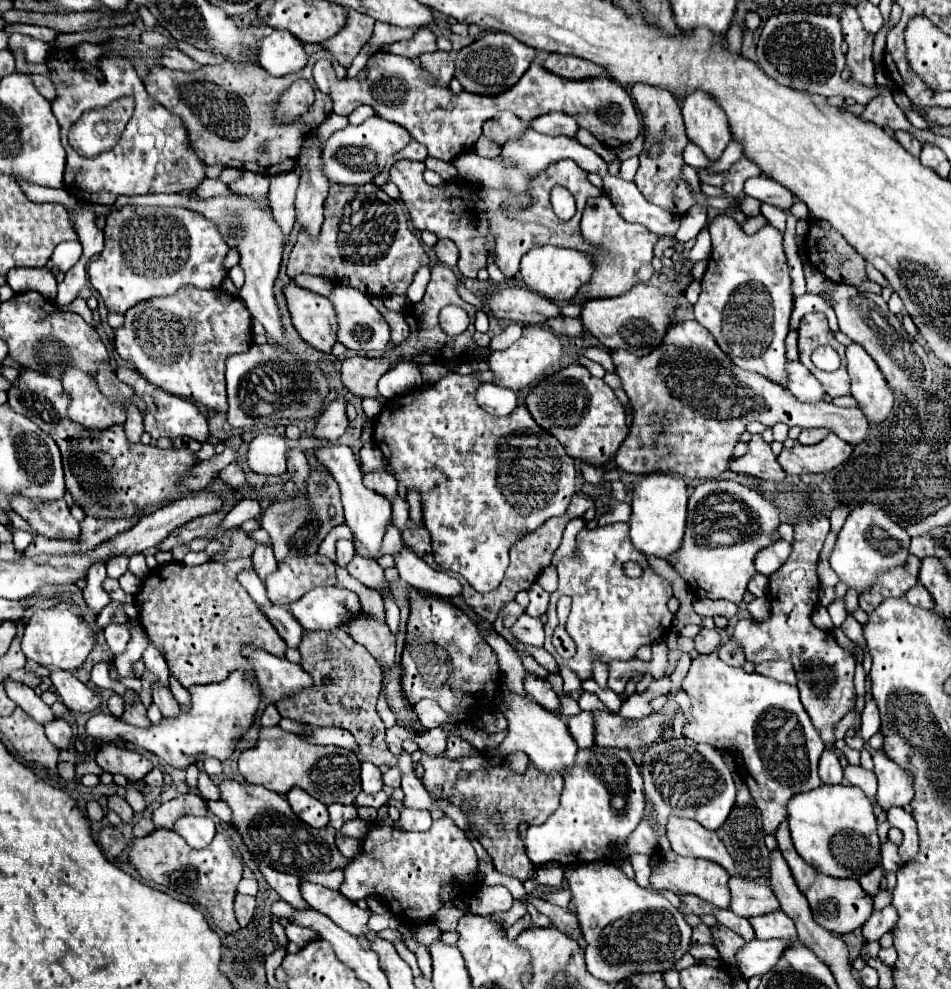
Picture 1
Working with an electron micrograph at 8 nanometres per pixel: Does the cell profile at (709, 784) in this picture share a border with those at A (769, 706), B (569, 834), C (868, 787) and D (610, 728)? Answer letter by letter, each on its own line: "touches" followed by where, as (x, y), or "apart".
A: touches (702, 743)
B: touches (630, 835)
C: apart
D: touches (652, 744)

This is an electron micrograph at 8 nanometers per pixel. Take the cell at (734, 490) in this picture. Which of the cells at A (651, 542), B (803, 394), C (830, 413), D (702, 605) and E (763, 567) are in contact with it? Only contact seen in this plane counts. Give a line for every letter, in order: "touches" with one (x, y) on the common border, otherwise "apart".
A: touches (685, 527)
B: apart
C: touches (708, 478)
D: touches (723, 599)
E: touches (759, 552)

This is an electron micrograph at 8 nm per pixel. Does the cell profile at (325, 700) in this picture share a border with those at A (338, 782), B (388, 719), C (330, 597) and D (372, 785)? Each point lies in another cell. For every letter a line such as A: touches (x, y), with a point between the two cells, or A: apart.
A: touches (357, 757)
B: touches (377, 710)
C: touches (324, 630)
D: touches (371, 762)

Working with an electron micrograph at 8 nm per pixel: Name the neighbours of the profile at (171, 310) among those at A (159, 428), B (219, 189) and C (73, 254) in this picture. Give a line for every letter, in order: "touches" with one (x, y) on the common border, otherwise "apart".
A: touches (164, 389)
B: apart
C: apart

